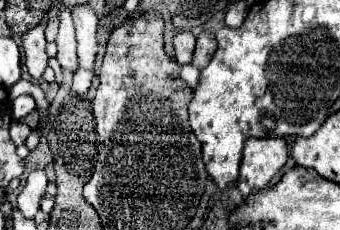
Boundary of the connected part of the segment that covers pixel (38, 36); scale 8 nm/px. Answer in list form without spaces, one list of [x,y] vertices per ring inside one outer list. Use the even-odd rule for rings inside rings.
[[[35,26],[29,32],[25,32],[21,36],[21,46],[23,46],[23,54],[25,54],[25,66],[29,70],[29,74],[33,78],[41,78],[45,68],[47,68],[47,52],[45,52],[45,34],[43,34],[43,26]]]

